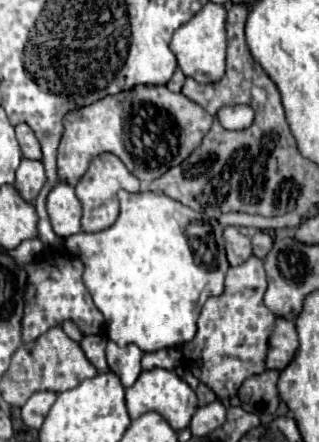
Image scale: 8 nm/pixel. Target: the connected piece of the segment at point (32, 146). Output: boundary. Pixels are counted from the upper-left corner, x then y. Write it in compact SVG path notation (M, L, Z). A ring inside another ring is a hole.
M18 124L16 126L16 138L20 142L22 148L22 156L30 158L30 160L42 160L42 150L40 150L40 142L34 136L32 128L26 124Z

